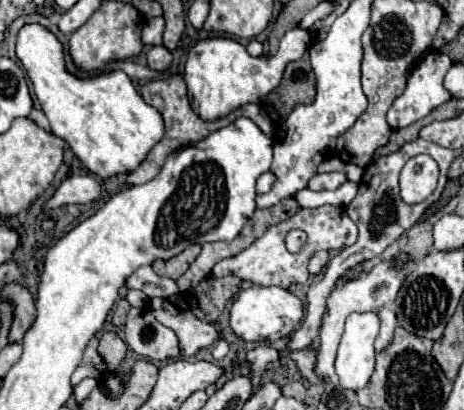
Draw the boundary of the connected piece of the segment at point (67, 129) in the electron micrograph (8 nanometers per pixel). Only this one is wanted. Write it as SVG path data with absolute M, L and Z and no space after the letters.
M30 23L20 29L16 55L26 67L52 133L64 139L72 153L94 175L110 179L132 173L146 159L148 151L164 137L162 115L140 97L126 73L112 71L90 79L78 79L66 73L62 45L42 25Z

